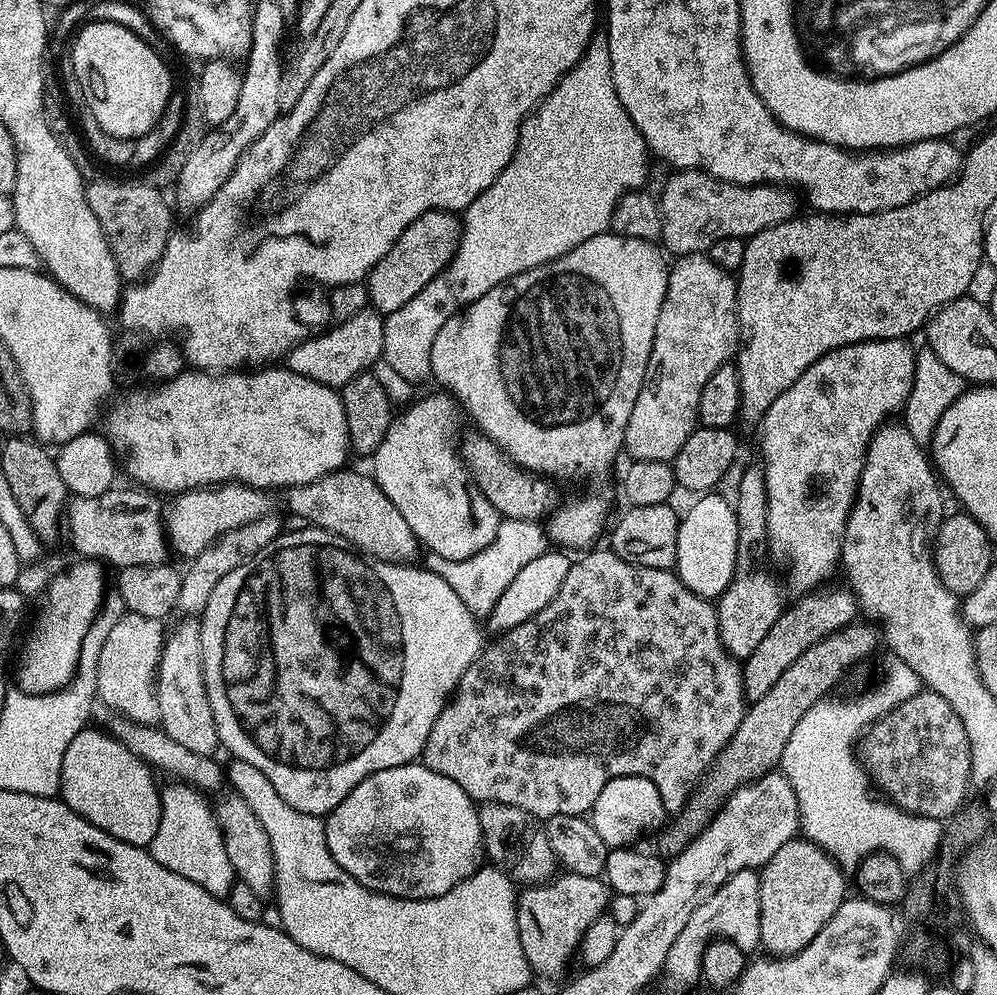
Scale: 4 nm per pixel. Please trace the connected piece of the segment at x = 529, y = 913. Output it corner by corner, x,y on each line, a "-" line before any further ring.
568,872
567,874
557,875
555,878
548,881
546,884
533,884
531,886
525,887
523,891
519,893
516,897
516,925
518,926
518,938
522,942
522,954
526,954
526,962
530,965
533,973
537,977
539,976
560,976
568,968
568,963
571,962
572,956
577,955
582,938
586,934
586,930
590,925
595,922
599,916
605,915
606,909
610,904
610,889
600,876
579,876
573,872

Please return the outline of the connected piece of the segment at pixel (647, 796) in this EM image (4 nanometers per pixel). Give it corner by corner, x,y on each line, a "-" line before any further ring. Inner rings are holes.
621,776
612,779
602,788
588,819
602,842
613,849
629,847
637,843
636,840
648,830
659,829
665,823
667,814
658,788
649,779

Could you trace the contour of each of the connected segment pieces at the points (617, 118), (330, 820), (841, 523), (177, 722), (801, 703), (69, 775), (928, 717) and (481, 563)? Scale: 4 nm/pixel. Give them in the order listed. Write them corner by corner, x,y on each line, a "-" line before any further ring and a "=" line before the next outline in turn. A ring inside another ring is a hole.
593,35
592,41
589,42
588,48
582,54
582,58
578,61
576,67
567,72
556,83
555,90
541,104
537,104
532,109
531,116
524,119
524,124
520,127
518,146
510,158
506,170
502,170
502,174
498,174
494,183
486,190
482,190
482,194
478,194
478,198
474,198
474,202
470,202
470,206
464,209
460,245
452,261
424,287
422,294
414,294
414,298
410,298
410,302
406,302
406,306
402,306
402,310
394,310
384,316
383,363
385,365
388,363
388,368
394,375
401,376
402,379
409,380
412,384
420,384
424,379
429,379
432,376
432,363
430,362
432,343
438,334
438,330
442,330
445,322
467,308
468,305
473,304
478,298
482,298
482,294
486,294
486,290
494,290
494,286
514,278
526,270
549,264
551,260
557,260
562,254
574,250
574,246
582,246
582,242
586,242
590,238
605,235
612,227
612,215
616,209
616,203
626,193
643,189
647,185
644,183
648,180
648,160
650,161
650,153
646,142
642,138
638,126
634,126
634,122
630,122
630,114
626,114
626,110
622,106
622,102
618,102
618,94
614,90
614,78
610,74
610,50
608,49
607,35
=
422,762
403,764
394,766
390,770
378,770
374,774
370,774
362,782
358,782
358,786
354,786
354,790
350,790
350,794
346,794
346,798
342,798
342,802
338,802
336,809
324,820
326,846
330,850
334,862
338,862
338,866
342,866
342,870
346,870
346,874
350,874
358,882
362,882
362,886
375,892
384,892
388,896
397,896
407,900
429,900
454,890
454,886
458,886
463,880
468,880
485,863
482,826
478,822
479,813
477,801
470,799
466,790
462,790
462,786
458,786
458,782
450,782
450,778
430,770
=
907,339
903,340
867,340
857,344
847,344
838,350
830,350
814,366
790,386
778,398
774,398
772,405
766,410
763,420
758,425
760,431
760,456
762,467
764,469
764,481
766,482
766,530
768,531
768,550
773,561
781,560
788,567
788,580
786,584
789,589
792,588
796,594
807,594
821,586
827,585
828,580
835,572
838,572
840,564
840,551
842,542
846,534
846,524
850,518
852,504
856,500
856,491
860,485
860,475
864,469
864,459
868,453
868,447
872,441
872,435
875,434
885,422
891,421
892,416
903,409
904,403
910,398
910,390
914,386
914,366
916,365
917,349
908,345
=
196,618
181,619
176,629
169,631
164,640
164,649
160,655
160,665
156,670
156,697
158,698
158,724
166,735
179,745
192,750
194,754
212,756
215,748
221,747
218,730
214,726
214,710
210,710
210,698
206,694
204,667
202,666
202,638
200,622
=
872,622
860,623
847,624
841,632
828,635
814,646
810,646
778,678
769,693
747,707
734,737
720,751
718,759
705,773
699,787
692,792
686,806
675,815
672,824
667,823
661,829
658,846
663,857
671,858
681,853
708,825
734,791
773,771
779,765
782,750
786,748
786,742
790,740
803,715
811,706
827,697
831,693
829,691
855,664
862,663
876,647
881,647
881,629
=
89,726
74,734
74,742
66,746
66,754
62,758
59,795
70,806
70,810
86,818
86,822
98,826
98,830
127,844
148,848
154,834
158,834
160,821
160,788
152,775
153,769
131,753
122,742
107,731
99,732
95,726
=
921,690
881,720
875,720
858,741
858,755
875,791
903,812
915,816
947,821
947,816
954,815
963,806
964,795
970,789
970,742
966,738
966,726
962,726
962,718
954,714
954,706
937,692
=
505,520
501,521
494,541
466,559
442,558
428,552
424,566
429,572
436,573
446,582
455,594
466,604
466,608
478,618
491,615
498,598
505,593
510,583
518,576
519,571
548,550
548,539
545,529
535,521

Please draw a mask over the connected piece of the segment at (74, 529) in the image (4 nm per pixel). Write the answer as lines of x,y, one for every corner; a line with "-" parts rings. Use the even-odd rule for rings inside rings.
113,486
98,498
72,496
66,505
66,540
81,557
113,564
116,570
130,566
163,564
169,559
166,516
151,491
136,486
-
153,496
153,497
152,497

